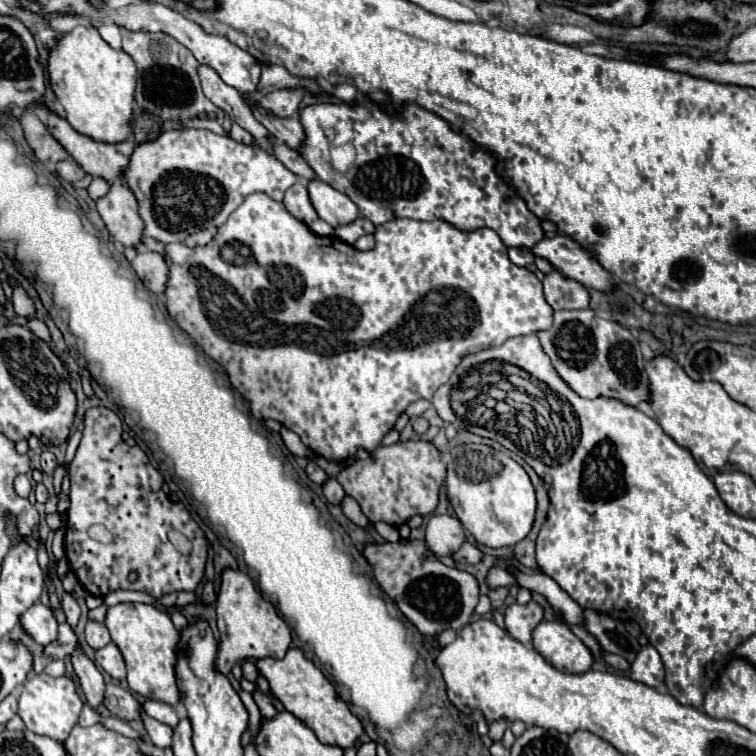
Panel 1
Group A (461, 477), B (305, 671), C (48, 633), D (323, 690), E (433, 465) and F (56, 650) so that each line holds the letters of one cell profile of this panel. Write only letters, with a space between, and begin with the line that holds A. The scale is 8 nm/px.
A
B D
C
E
F

